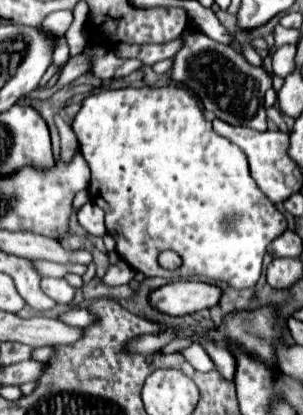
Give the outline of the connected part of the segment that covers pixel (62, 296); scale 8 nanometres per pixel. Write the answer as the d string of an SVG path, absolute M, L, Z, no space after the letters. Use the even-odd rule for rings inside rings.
M42 278L42 292L56 300L58 304L70 304L74 298L74 288L64 278Z

